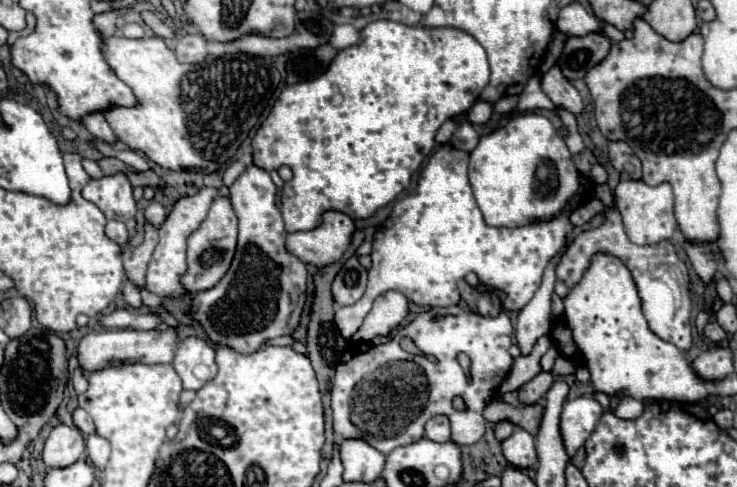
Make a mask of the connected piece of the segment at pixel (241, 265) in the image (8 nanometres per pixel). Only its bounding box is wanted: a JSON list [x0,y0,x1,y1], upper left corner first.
[191,164,307,354]

